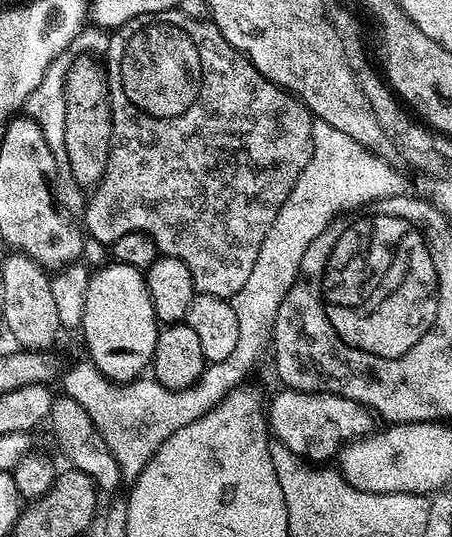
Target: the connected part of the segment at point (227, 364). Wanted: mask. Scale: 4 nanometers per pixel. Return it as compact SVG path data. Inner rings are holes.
M315 120L312 140L314 147L308 164L300 172L288 200L284 200L280 212L276 212L276 220L272 220L272 228L268 228L264 244L260 244L256 264L252 264L252 273L248 280L244 280L244 288L229 299L236 312L236 324L240 324L236 349L224 360L209 363L202 376L188 389L164 388L150 376L134 379L131 381L134 398L130 398L130 414L126 414L122 422L106 422L104 428L96 431L99 441L114 456L125 483L133 483L138 478L168 436L206 415L224 395L247 379L245 377L261 356L262 349L265 346L267 349L271 341L274 321L284 296L288 296L294 283L299 281L304 252L308 252L310 245L330 229L335 219L347 212L369 207L379 198L400 198L407 193L404 175L393 170L385 157L365 150L360 143L352 140L352 136L344 136L340 128Z

